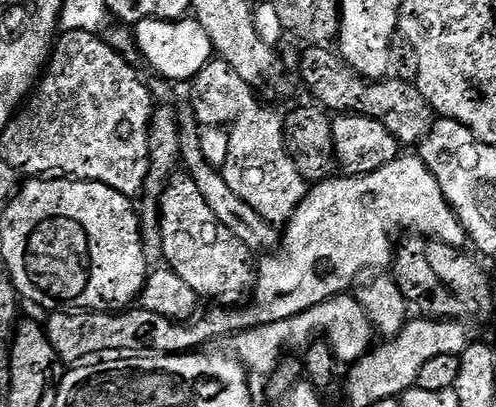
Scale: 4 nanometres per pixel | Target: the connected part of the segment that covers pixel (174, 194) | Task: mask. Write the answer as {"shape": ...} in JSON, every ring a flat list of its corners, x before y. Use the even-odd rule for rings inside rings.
{"shape":[[177,170,173,173,169,184,161,194,159,205,161,205,159,240,163,244,164,263,167,267,175,274,179,274,179,278,183,278,183,282,187,282,187,286,191,286,191,290,195,290,198,297,205,299,206,296,209,300,215,300,211,302,221,306,240,305,255,287,254,253,243,242,239,242,239,238,235,238,235,234,231,234,231,230,227,230,227,226,223,226,219,218,215,218,215,214,211,214,207,198,199,194,199,186,195,186,188,171]]}

